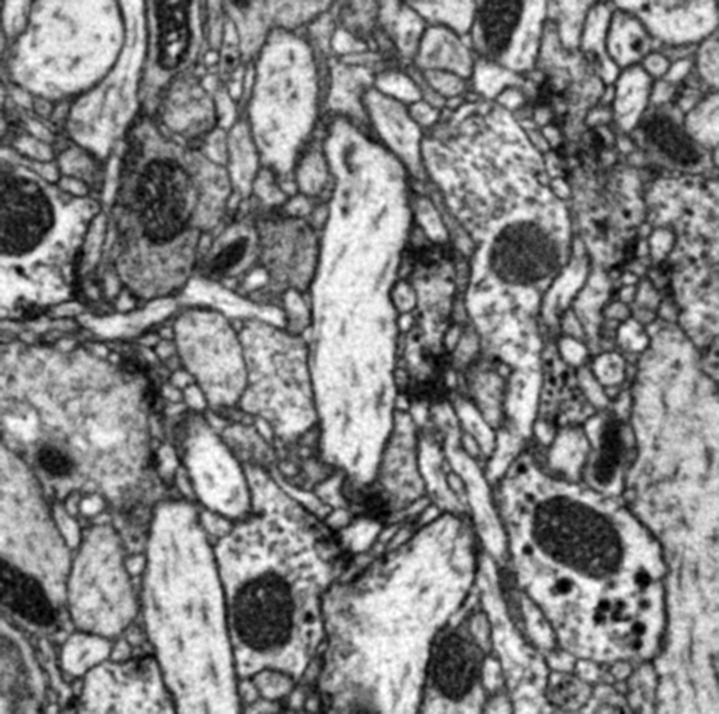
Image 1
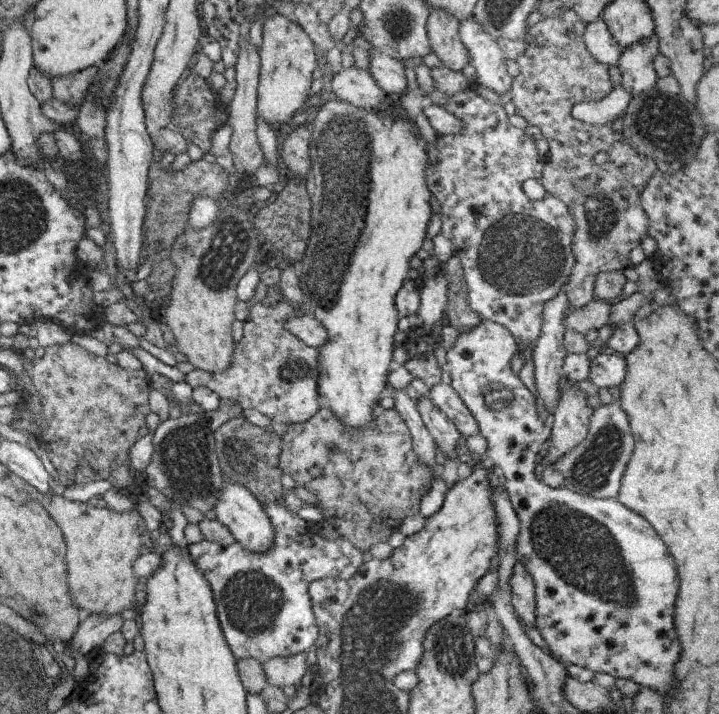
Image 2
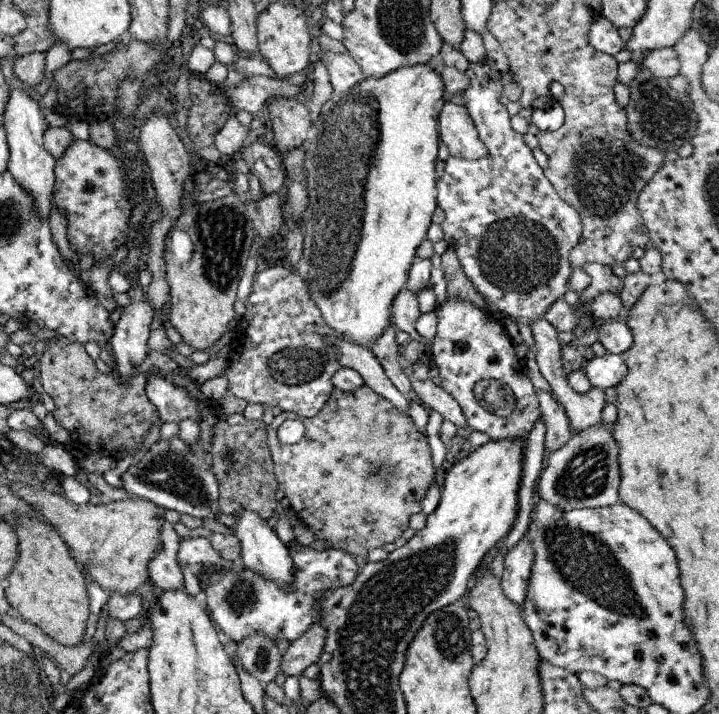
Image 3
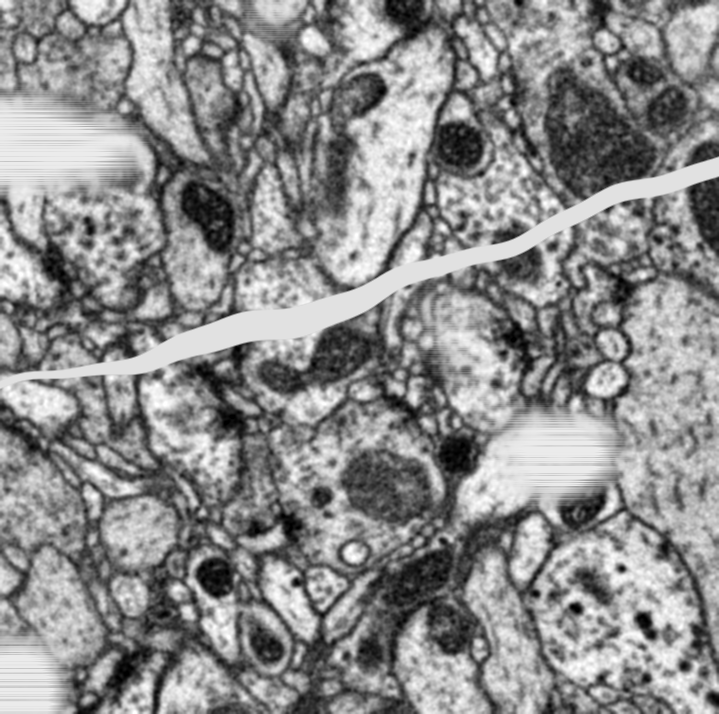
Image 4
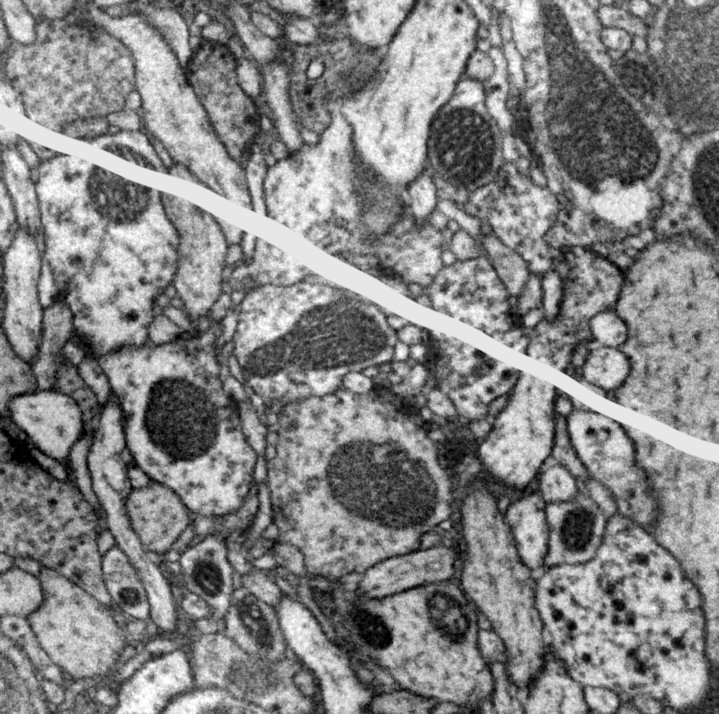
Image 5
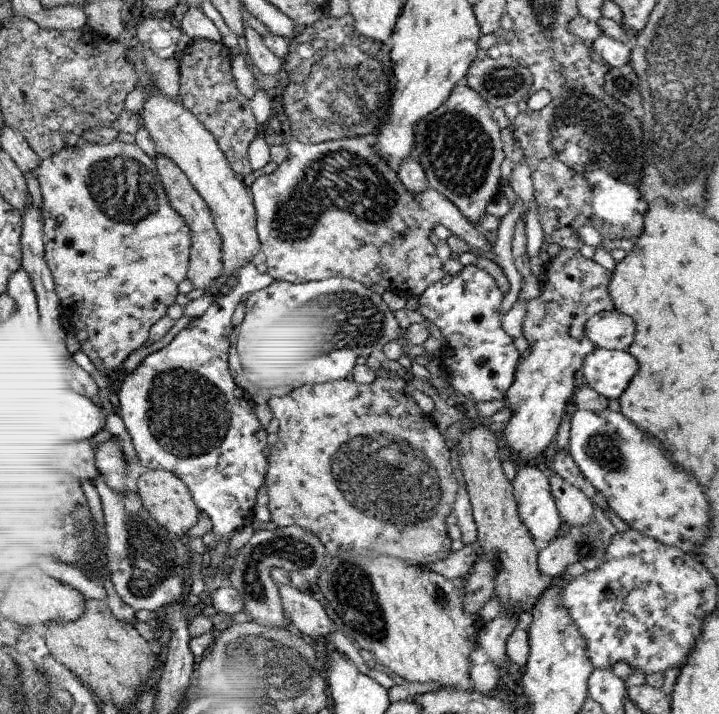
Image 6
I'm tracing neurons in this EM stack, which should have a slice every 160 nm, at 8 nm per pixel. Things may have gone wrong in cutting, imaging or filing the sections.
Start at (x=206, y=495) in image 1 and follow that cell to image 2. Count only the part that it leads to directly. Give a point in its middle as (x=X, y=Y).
(x=236, y=509)

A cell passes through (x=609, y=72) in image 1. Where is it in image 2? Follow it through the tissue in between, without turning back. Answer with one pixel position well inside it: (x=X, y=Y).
(x=598, y=41)

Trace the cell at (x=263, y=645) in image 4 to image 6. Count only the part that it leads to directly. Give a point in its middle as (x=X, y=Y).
(x=290, y=548)

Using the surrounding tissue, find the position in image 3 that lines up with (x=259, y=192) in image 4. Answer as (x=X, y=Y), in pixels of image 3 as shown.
(x=263, y=205)

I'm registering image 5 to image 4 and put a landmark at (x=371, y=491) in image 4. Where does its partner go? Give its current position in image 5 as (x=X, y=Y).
(x=366, y=485)

